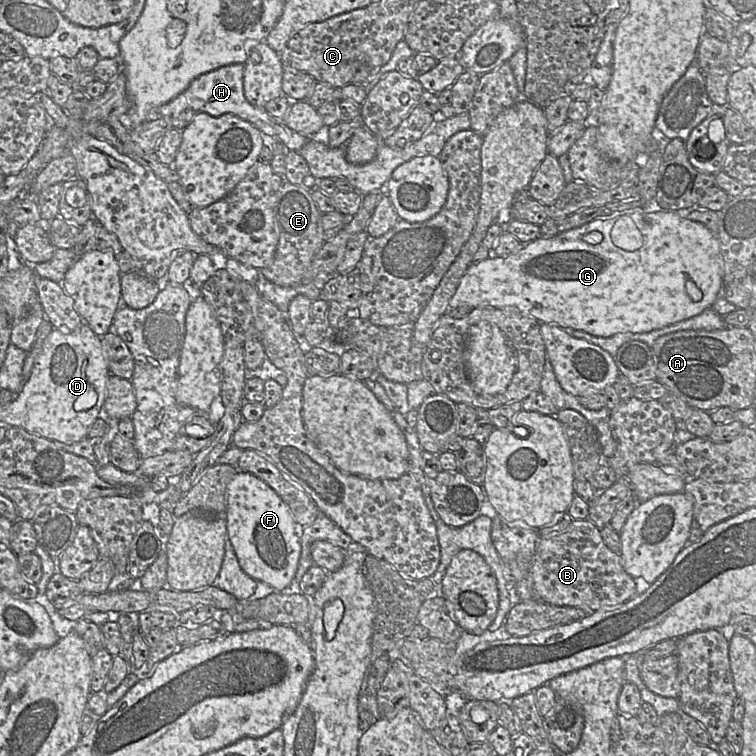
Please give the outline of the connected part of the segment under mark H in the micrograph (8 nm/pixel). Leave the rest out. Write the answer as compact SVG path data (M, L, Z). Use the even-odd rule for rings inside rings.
M236 63L201 74L178 96L157 108L151 109L148 114L148 120L162 117L173 128L183 130L197 113L204 112L213 117L230 113L255 126L260 131L262 140L263 136L266 135L277 137L287 150L300 150L309 137L290 129L283 123L282 119L271 116L264 107L250 104L243 92L243 71L244 64Z

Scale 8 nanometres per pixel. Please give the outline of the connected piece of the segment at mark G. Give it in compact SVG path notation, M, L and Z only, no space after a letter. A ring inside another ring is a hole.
M635 208L620 211L613 218L593 220L551 238L537 238L508 256L491 255L480 262L471 263L449 300L449 308L461 304L472 308L517 307L540 323L582 330L597 337L647 333L697 316L711 308L720 295L723 274L724 261L718 238L704 224L683 218L675 211L647 213L642 208ZM624 215L634 221L643 236L643 245L634 251L618 248L611 240L614 224ZM593 231L603 235L599 244L592 245L584 241L584 236Z

